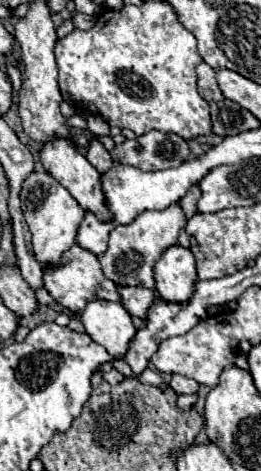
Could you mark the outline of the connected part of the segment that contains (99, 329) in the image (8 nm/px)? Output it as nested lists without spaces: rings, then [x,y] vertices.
[[[92,300],[80,314],[80,322],[90,338],[104,346],[114,358],[120,358],[126,352],[128,342],[136,334],[132,318],[120,302]]]

